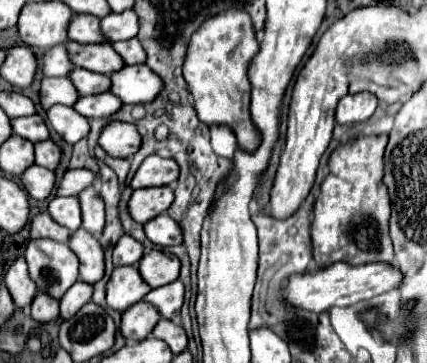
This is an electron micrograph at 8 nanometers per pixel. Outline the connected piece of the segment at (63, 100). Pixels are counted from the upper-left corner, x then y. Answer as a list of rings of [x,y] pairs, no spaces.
[[[45,77],[41,83],[41,105],[49,109],[51,105],[75,105],[79,93],[71,85],[69,77]]]

